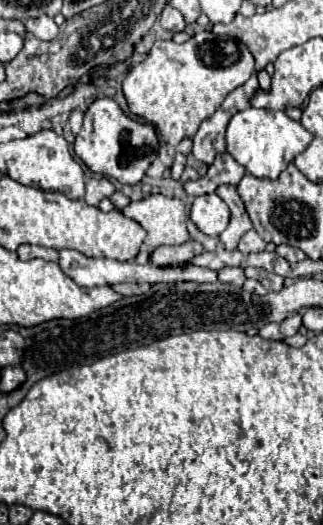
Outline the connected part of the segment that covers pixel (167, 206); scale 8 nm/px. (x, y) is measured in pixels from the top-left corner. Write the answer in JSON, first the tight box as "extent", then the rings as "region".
{"extent":[122,195,190,249],"region":[[[148,195],[124,207],[122,213],[146,229],[148,235],[144,243],[152,249],[160,245],[180,245],[190,239],[186,231],[186,207],[180,199]]]}

